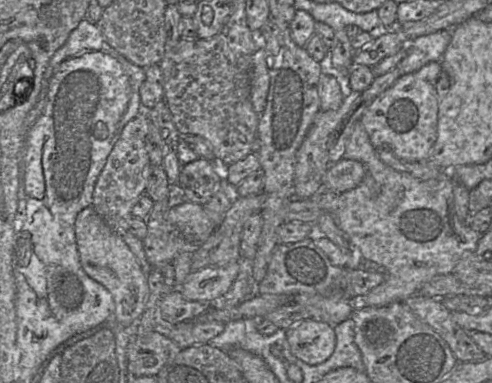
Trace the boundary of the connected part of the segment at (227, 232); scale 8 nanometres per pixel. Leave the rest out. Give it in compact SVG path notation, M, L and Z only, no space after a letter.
M264 192L247 197L235 196L222 224L193 253L192 271L242 260L240 244L244 223L253 214L260 214L267 199Z

